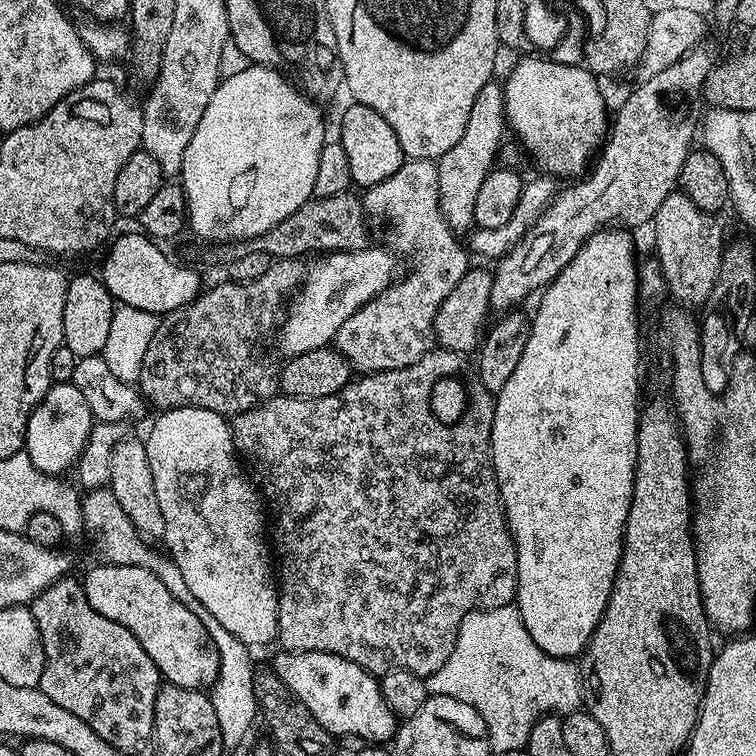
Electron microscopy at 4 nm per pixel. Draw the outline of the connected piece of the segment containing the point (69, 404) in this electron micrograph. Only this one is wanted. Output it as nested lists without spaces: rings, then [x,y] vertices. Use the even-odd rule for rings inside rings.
[[[53,383],[40,405],[30,414],[24,451],[27,452],[30,462],[38,466],[38,470],[42,470],[47,476],[60,476],[67,468],[77,467],[92,432],[93,423],[90,406],[86,406],[86,398],[82,398],[78,386],[71,383]]]

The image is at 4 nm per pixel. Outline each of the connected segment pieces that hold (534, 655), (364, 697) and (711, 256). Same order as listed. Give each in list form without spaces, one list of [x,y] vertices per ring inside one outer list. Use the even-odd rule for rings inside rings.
[[[515,603],[497,608],[477,608],[462,618],[462,626],[458,626],[458,638],[454,642],[454,650],[450,650],[450,658],[442,666],[442,670],[434,670],[434,674],[426,677],[429,696],[445,696],[458,698],[458,702],[466,702],[466,706],[474,706],[478,714],[482,714],[482,722],[486,722],[488,731],[488,747],[493,753],[506,754],[510,750],[518,750],[527,745],[530,730],[534,722],[549,714],[567,714],[581,707],[586,696],[586,685],[582,672],[576,668],[571,659],[563,656],[546,654],[530,638],[530,630],[522,622],[522,614]]]
[[[277,651],[270,664],[271,671],[286,682],[286,686],[314,714],[318,722],[333,737],[346,734],[358,734],[365,742],[388,742],[396,735],[398,718],[386,706],[382,698],[380,682],[362,666],[342,658],[338,654],[325,652],[289,652]],[[388,740],[388,741],[384,741]]]
[[[683,190],[672,192],[662,206],[658,206],[654,227],[656,227],[655,257],[664,272],[667,291],[684,304],[704,304],[717,291],[720,278],[720,263],[726,247],[724,232],[717,217],[703,212]]]

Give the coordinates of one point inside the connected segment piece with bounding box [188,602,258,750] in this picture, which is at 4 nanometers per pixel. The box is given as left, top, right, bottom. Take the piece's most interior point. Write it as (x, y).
(232, 694)

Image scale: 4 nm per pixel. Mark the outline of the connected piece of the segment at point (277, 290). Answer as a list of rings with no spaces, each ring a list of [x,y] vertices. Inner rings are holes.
[[[273,259],[270,270],[266,270],[262,278],[245,284],[216,284],[209,292],[208,289],[201,291],[197,299],[188,305],[165,315],[157,323],[154,338],[150,338],[150,346],[146,346],[146,354],[142,358],[138,387],[145,401],[151,407],[153,404],[156,410],[187,406],[214,410],[219,416],[231,418],[277,395],[278,380],[274,368],[272,372],[271,366],[260,357],[256,343],[272,327],[272,331],[277,327],[290,293],[303,281],[306,268],[300,264],[303,263],[299,259]]]

